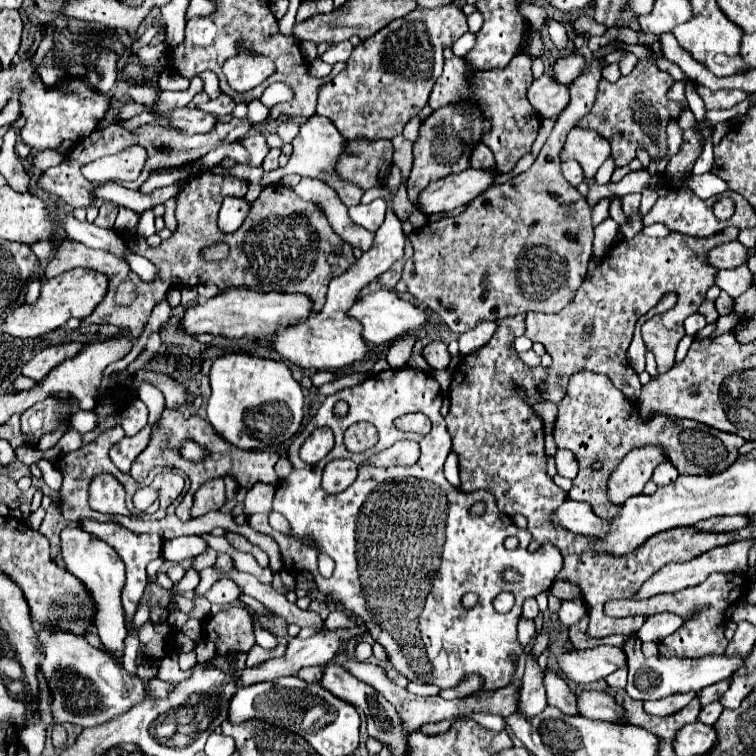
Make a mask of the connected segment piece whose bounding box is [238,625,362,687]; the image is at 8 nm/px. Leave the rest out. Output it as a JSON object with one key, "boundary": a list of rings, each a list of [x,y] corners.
{"boundary":[[[354,625],[354,627],[344,627],[344,629],[320,631],[320,633],[316,633],[316,635],[314,635],[314,637],[310,637],[310,639],[300,639],[300,637],[296,637],[296,639],[292,639],[292,641],[290,641],[290,647],[286,649],[286,655],[284,655],[284,657],[280,657],[280,659],[270,659],[270,661],[266,661],[266,663],[258,665],[258,667],[244,669],[242,673],[238,673],[238,677],[240,677],[240,685],[244,685],[244,687],[246,687],[246,685],[260,683],[260,681],[268,681],[268,679],[276,681],[276,679],[286,677],[286,675],[296,675],[302,667],[310,667],[310,665],[324,665],[326,661],[330,661],[330,659],[336,655],[336,651],[338,651],[340,643],[346,643],[346,641],[354,639],[354,637],[358,637],[360,633],[362,633],[362,627],[360,627],[360,625]]]}

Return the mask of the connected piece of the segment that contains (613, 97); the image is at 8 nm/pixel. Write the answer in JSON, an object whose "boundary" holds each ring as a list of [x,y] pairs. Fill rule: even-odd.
{"boundary":[[[638,59],[630,75],[620,77],[612,85],[598,85],[596,101],[590,113],[578,121],[578,127],[594,129],[610,141],[616,167],[620,167],[620,163],[630,163],[632,159],[636,159],[638,149],[646,149],[650,159],[660,161],[668,153],[666,125],[668,121],[678,119],[682,113],[682,103],[668,97],[668,89],[672,85],[674,79],[670,73],[658,69],[658,65],[652,61]]]}

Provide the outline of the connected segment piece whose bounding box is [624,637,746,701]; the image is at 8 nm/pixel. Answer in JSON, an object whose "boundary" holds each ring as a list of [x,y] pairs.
{"boundary":[[[632,637],[626,641],[624,653],[626,653],[628,663],[630,663],[626,693],[638,701],[662,699],[662,697],[674,695],[676,691],[698,693],[712,683],[718,683],[722,679],[732,677],[740,667],[744,667],[744,659],[746,659],[740,655],[706,655],[700,659],[664,659],[662,655],[654,655],[654,657],[644,659],[644,655],[640,651],[640,639],[638,637]]]}

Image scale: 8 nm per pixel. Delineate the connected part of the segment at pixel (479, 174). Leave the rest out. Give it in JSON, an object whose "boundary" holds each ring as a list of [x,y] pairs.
{"boundary":[[[468,169],[458,175],[448,175],[424,187],[418,195],[418,211],[426,217],[436,213],[450,213],[454,207],[466,205],[476,195],[484,193],[496,175],[488,175],[488,171]]]}

